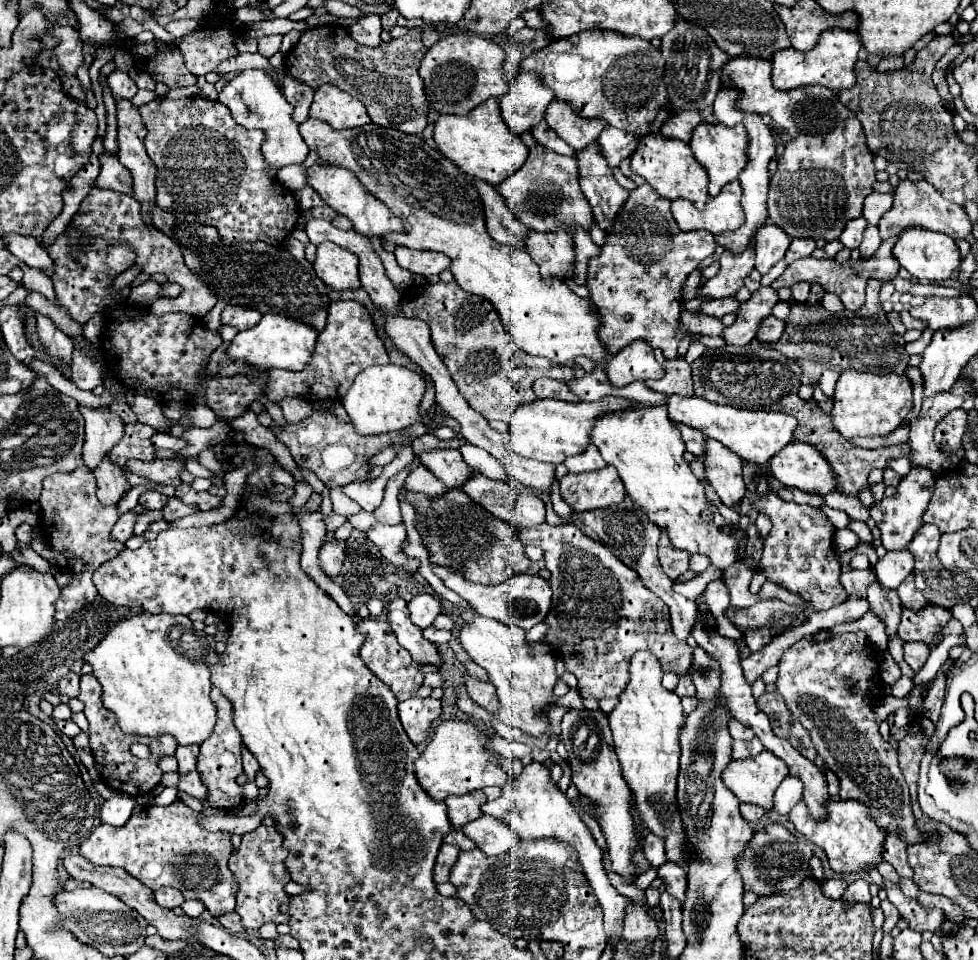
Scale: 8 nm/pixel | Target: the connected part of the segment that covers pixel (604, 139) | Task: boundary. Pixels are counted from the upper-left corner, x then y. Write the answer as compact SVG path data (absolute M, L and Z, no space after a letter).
M608 125L608 129L604 129L598 137L600 149L608 161L610 167L618 167L620 161L628 155L632 155L640 143L640 135L634 133L626 133L620 129L612 129Z

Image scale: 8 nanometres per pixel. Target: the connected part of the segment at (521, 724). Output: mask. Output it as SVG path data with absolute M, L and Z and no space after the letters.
M472 609L472 621L462 619L460 629L460 645L478 663L486 669L490 683L496 687L496 694L500 701L500 711L496 718L507 727L516 727L526 731L532 737L540 737L548 733L548 719L536 717L536 711L544 711L546 703L550 701L552 687L558 679L554 669L554 651L542 639L528 643L526 631L514 625L506 625L502 621L482 617L476 609Z

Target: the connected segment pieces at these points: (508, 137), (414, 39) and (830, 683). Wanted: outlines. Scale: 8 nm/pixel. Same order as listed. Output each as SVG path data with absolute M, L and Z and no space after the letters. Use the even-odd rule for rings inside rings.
M488 99L468 115L440 115L434 125L434 137L438 149L464 173L482 179L490 185L500 185L506 177L510 177L516 169L520 169L528 157L528 147L508 131L504 125L500 105L496 99Z
M336 25L336 31L330 27L314 27L302 33L300 41L286 55L284 67L290 75L314 89L324 83L332 83L350 93L364 103L372 123L418 135L428 125L426 111L430 109L424 95L424 83L418 75L418 67L426 51L420 27L408 29L404 37L382 43L376 49L356 43L346 27Z
M864 631L842 633L832 637L828 643L816 643L814 635L806 635L802 641L794 643L790 651L782 655L782 661L778 663L778 667L780 667L780 673L776 679L776 687L784 697L788 709L792 709L792 715L796 715L800 723L812 733L812 741L816 745L818 755L838 775L840 779L838 797L864 801L866 805L870 805L872 817L876 817L876 823L880 823L884 829L900 831L906 843L920 841L922 837L914 825L908 785L900 773L896 749L882 739L874 719L874 705L882 697L882 685L880 685L880 677L876 677L876 671L878 671L876 653L872 653L866 633ZM864 695L872 697L870 705L862 701Z

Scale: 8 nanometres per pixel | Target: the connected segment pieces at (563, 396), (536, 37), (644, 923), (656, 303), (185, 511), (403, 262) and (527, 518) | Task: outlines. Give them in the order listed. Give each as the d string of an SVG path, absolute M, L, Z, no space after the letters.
M536 379L534 381L534 393L538 399L560 399L560 401L578 401L578 397L566 387L564 381L556 381L556 379Z
M524 27L518 33L510 35L506 43L506 61L504 61L504 73L508 81L514 81L514 77L520 73L520 61L528 57L528 53L548 43L550 43L550 35L546 33L546 29Z
M630 903L628 915L626 915L626 921L624 921L624 937L628 941L638 941L638 939L644 939L644 937L654 941L656 935L658 935L658 927L646 915L646 907L638 907L636 903Z
M648 183L632 189L620 217L612 225L612 233L606 233L606 243L602 245L600 255L588 261L586 287L602 315L600 339L604 345L608 345L612 353L618 353L632 341L644 339L654 349L662 349L666 359L682 357L678 353L682 339L700 339L698 333L678 329L682 285L702 259L714 253L714 249L716 239L712 233L680 231L672 217L670 201L656 197Z
M170 497L170 501L164 507L164 519L170 523L170 521L174 521L178 517L184 517L184 515L190 515L190 513L196 513L196 511L198 511L196 505L186 505L178 497Z
M396 247L394 249L396 261L402 269L410 273L418 273L424 277L430 275L440 275L450 267L450 257L444 253L434 253L434 251L416 251L408 247Z
M514 481L512 487L518 491L518 499L516 499L516 509L514 509L514 519L512 523L516 527L522 527L522 529L528 529L532 525L538 525L538 523L544 523L544 501L524 483Z

